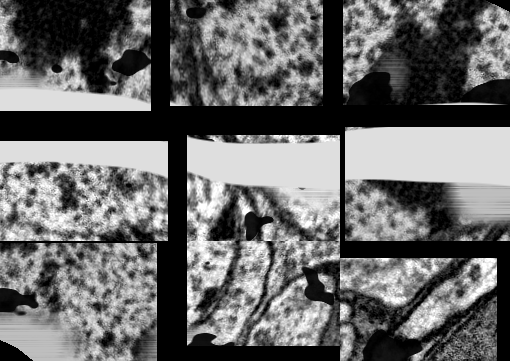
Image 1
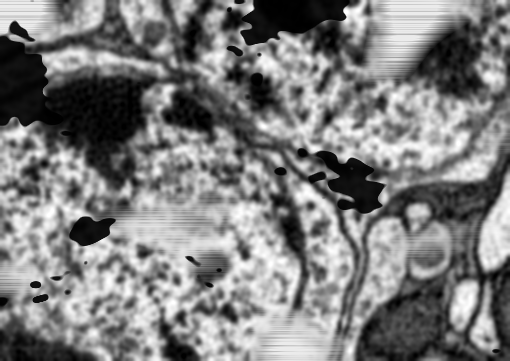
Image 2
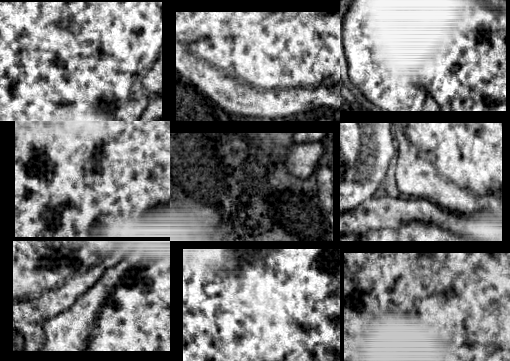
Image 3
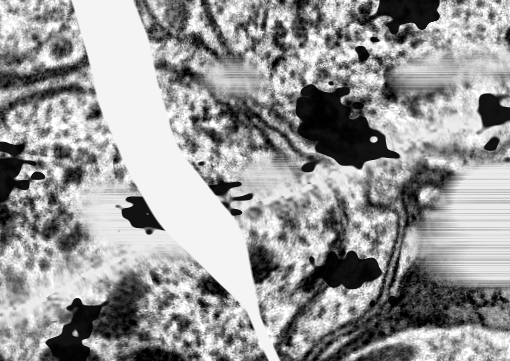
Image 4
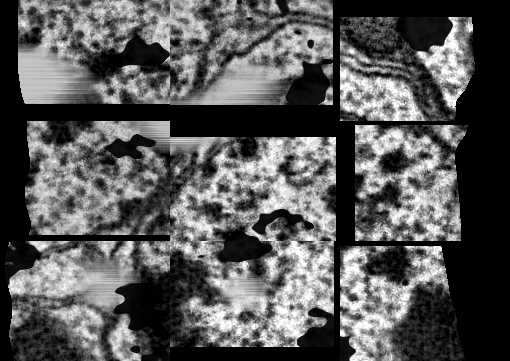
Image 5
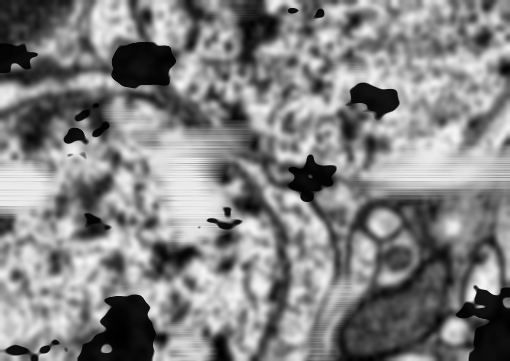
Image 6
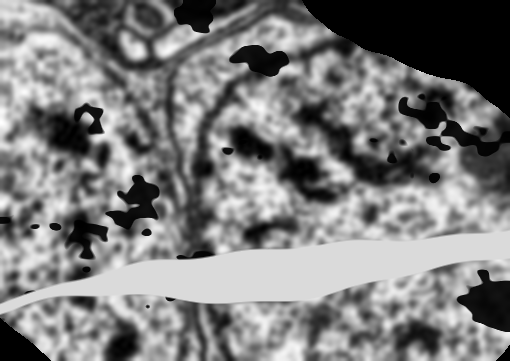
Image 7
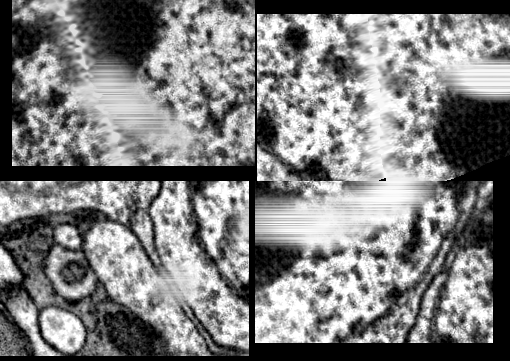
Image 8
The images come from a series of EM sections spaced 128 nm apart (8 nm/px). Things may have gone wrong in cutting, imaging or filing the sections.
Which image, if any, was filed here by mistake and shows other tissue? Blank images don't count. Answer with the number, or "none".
none

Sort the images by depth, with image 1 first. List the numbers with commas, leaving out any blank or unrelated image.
1, 8, 2, 5, 6, 7, 4, 3

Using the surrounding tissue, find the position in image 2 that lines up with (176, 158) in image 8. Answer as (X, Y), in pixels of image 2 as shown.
(78, 257)

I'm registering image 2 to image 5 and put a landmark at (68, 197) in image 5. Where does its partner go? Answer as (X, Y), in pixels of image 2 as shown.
(206, 3)

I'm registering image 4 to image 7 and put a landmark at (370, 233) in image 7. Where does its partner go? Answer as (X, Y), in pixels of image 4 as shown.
(74, 245)

